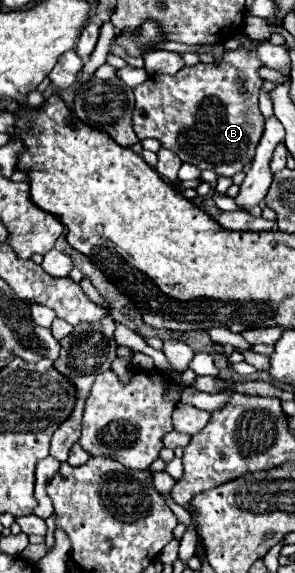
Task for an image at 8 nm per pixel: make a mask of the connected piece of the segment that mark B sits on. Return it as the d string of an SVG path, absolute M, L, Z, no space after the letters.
M247 48L225 52L219 64L185 66L175 76L153 74L141 86L135 88L135 114L133 130L139 140L157 138L165 148L173 150L183 162L195 164L199 170L215 170L219 176L233 176L243 170L255 156L255 146L263 134L263 114L259 110L259 88L263 78L259 76L261 62L255 52Z

